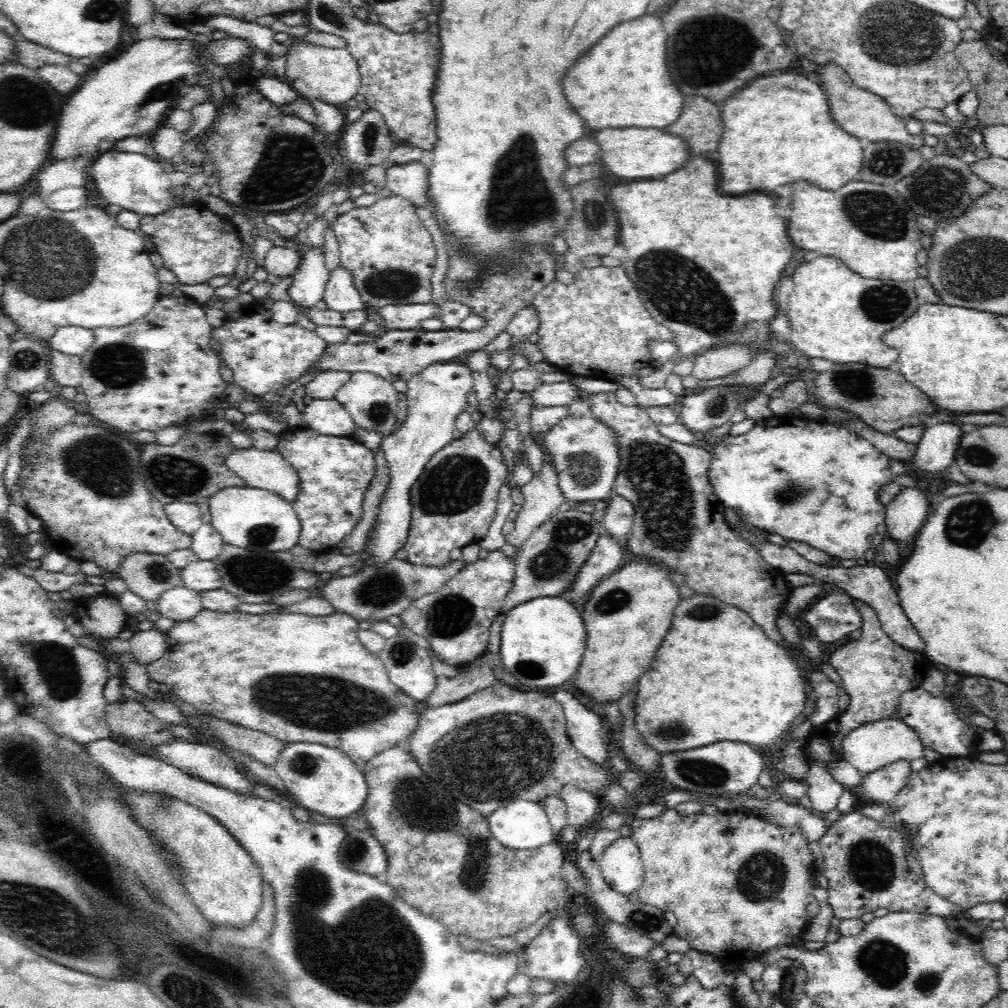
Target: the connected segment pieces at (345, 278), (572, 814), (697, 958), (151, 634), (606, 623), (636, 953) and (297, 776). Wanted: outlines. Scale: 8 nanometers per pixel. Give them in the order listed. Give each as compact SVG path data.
M340 266L330 273L323 298L327 310L351 312L366 308L353 280L352 275Z
M574 785L562 787L557 794L567 805L567 824L583 831L598 815L598 798Z
M690 949L686 956L693 964L693 975L704 989L714 989L724 983L724 964L714 955Z
M155 626L150 630L136 631L129 639L131 653L138 662L148 665L158 658L162 658L168 650L167 633L163 633Z
M640 559L630 562L602 579L584 606L583 618L587 640L580 668L569 686L587 692L600 704L617 702L622 694L644 674L664 642L681 600L678 585L670 578L668 568Z
M613 920L606 924L604 930L611 944L621 953L627 954L629 958L646 959L650 950L656 948L657 945L652 938L642 936L639 932L630 930L627 926Z
M288 742L276 759L274 770L279 775L280 781L284 783L284 793L294 798L297 805L301 805L309 810L319 812L330 818L348 817L354 812L359 812L366 802L368 783L361 765L355 763L344 751L336 748L328 748L322 744L308 742Z

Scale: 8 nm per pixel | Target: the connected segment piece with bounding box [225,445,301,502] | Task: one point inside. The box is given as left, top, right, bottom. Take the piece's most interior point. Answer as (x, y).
(266, 469)

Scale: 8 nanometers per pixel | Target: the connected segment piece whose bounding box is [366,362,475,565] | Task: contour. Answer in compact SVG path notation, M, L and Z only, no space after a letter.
M436 362L408 381L404 394L407 398L404 421L394 434L383 436L380 446L388 461L390 480L380 500L378 519L372 526L372 532L368 532L366 542L366 546L371 545L366 559L372 559L376 565L383 565L394 557L398 549L404 548L412 520L410 489L424 472L429 458L454 438L452 432L457 429L456 416L466 410L466 398L474 390L474 383L472 370L467 364L458 362Z

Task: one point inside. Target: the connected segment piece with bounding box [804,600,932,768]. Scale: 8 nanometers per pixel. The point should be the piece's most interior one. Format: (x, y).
(875, 671)

